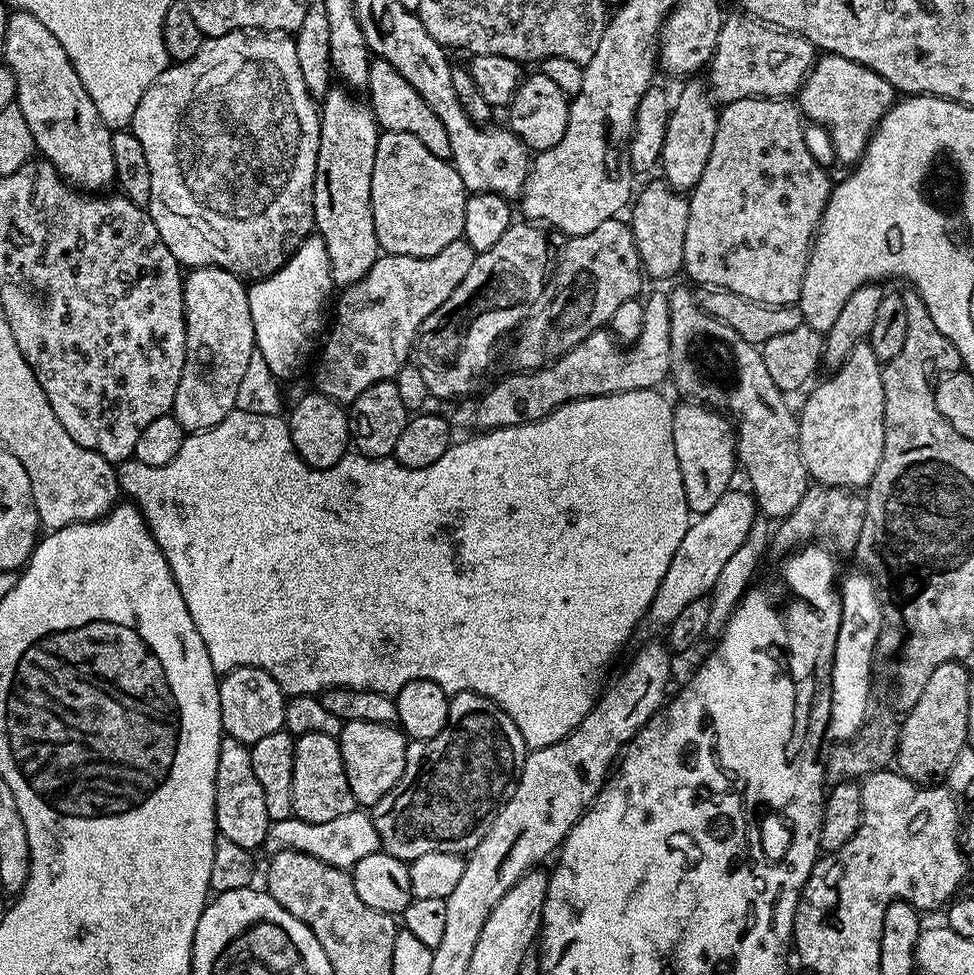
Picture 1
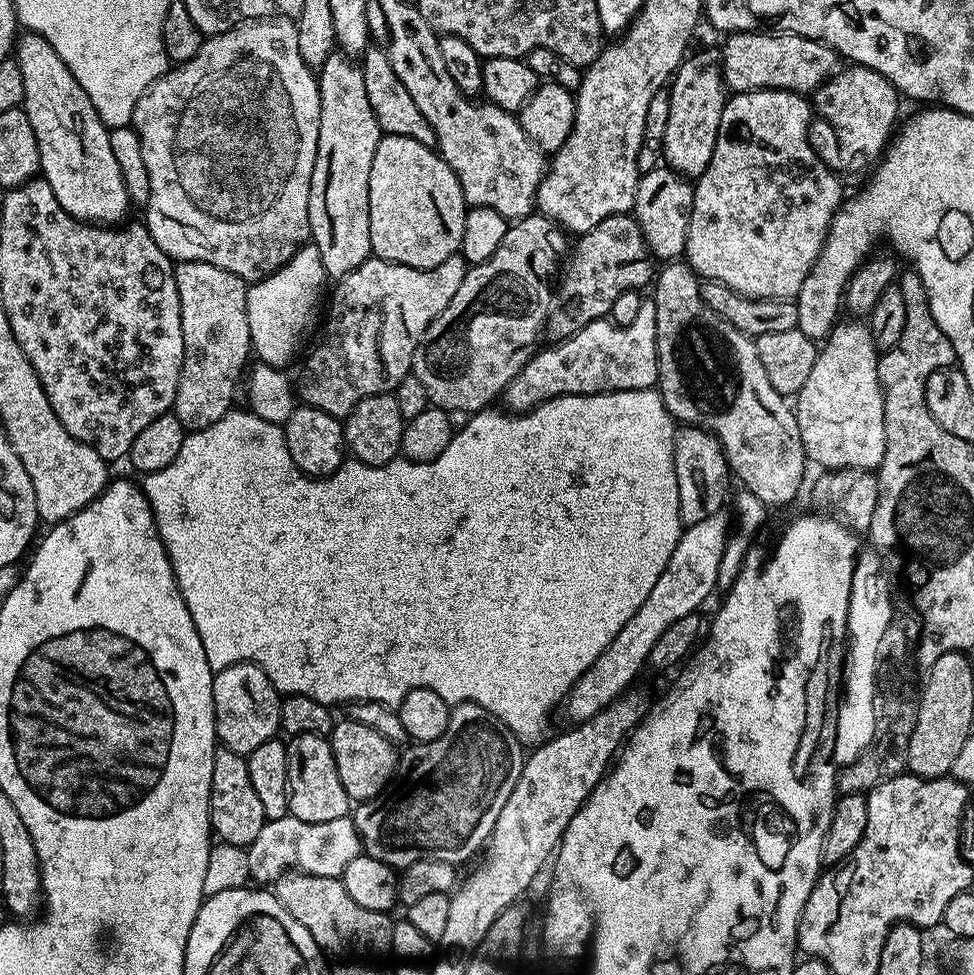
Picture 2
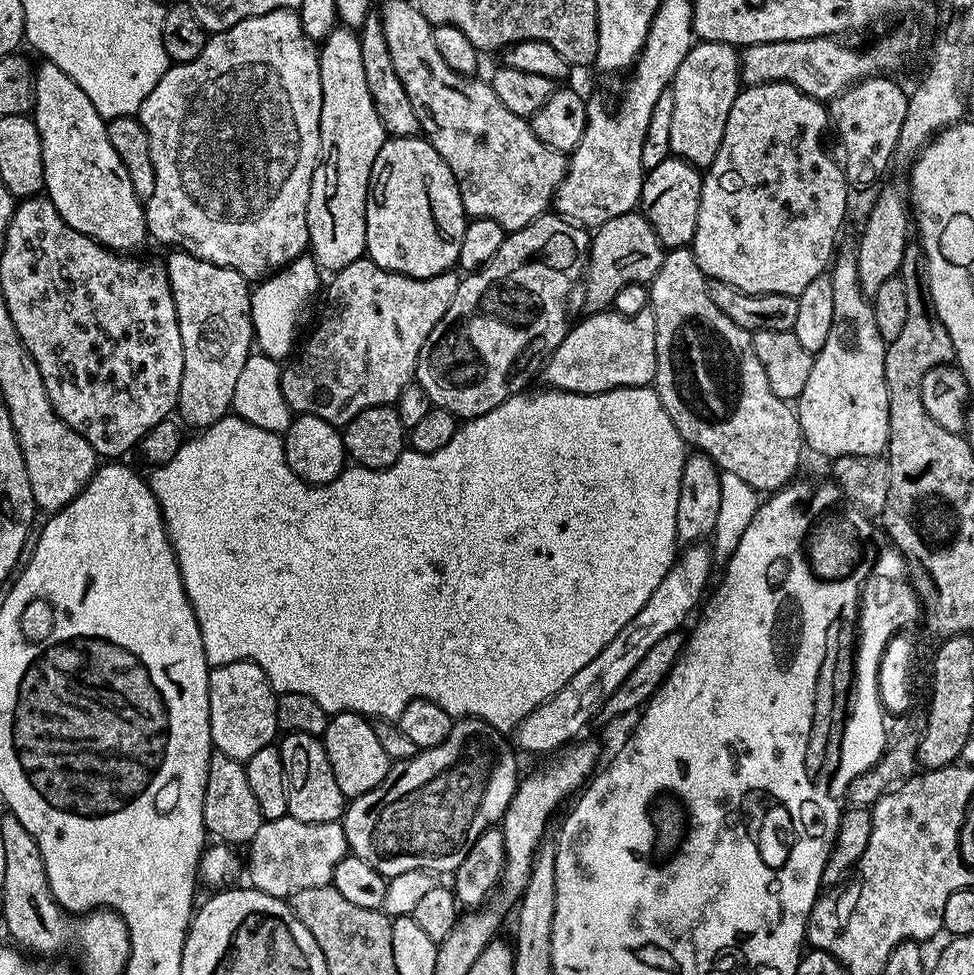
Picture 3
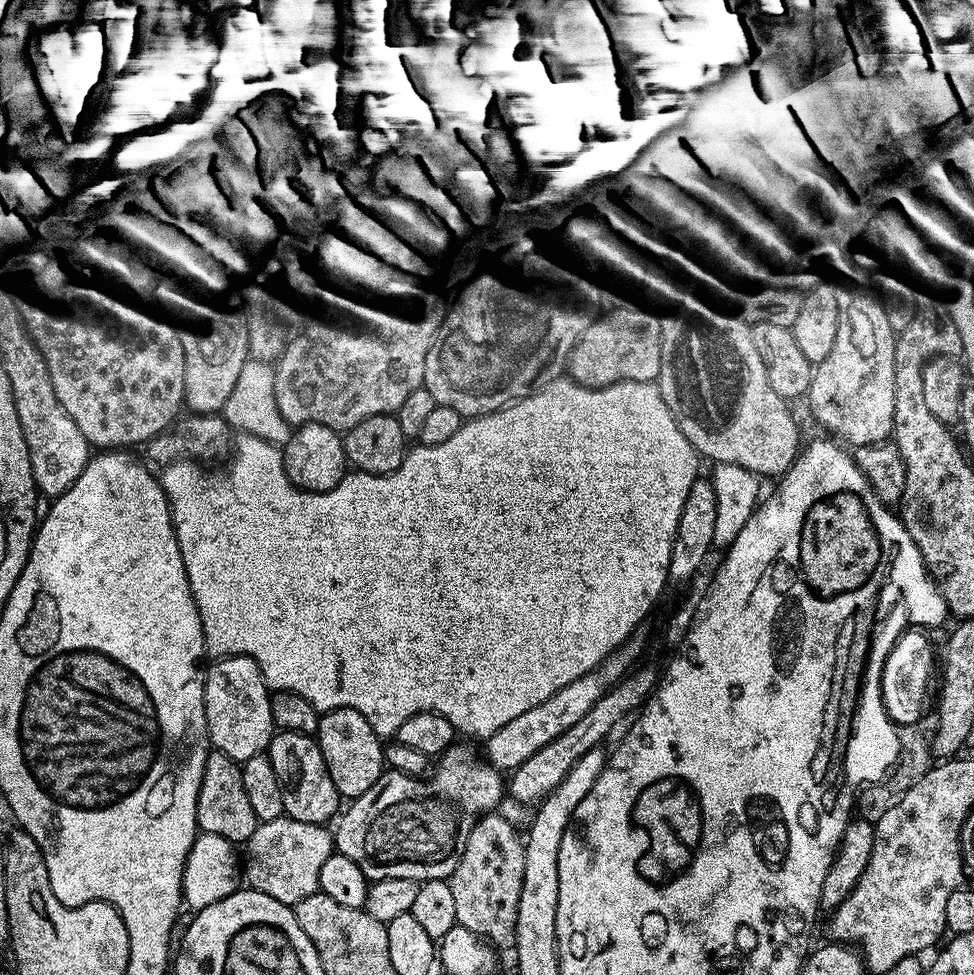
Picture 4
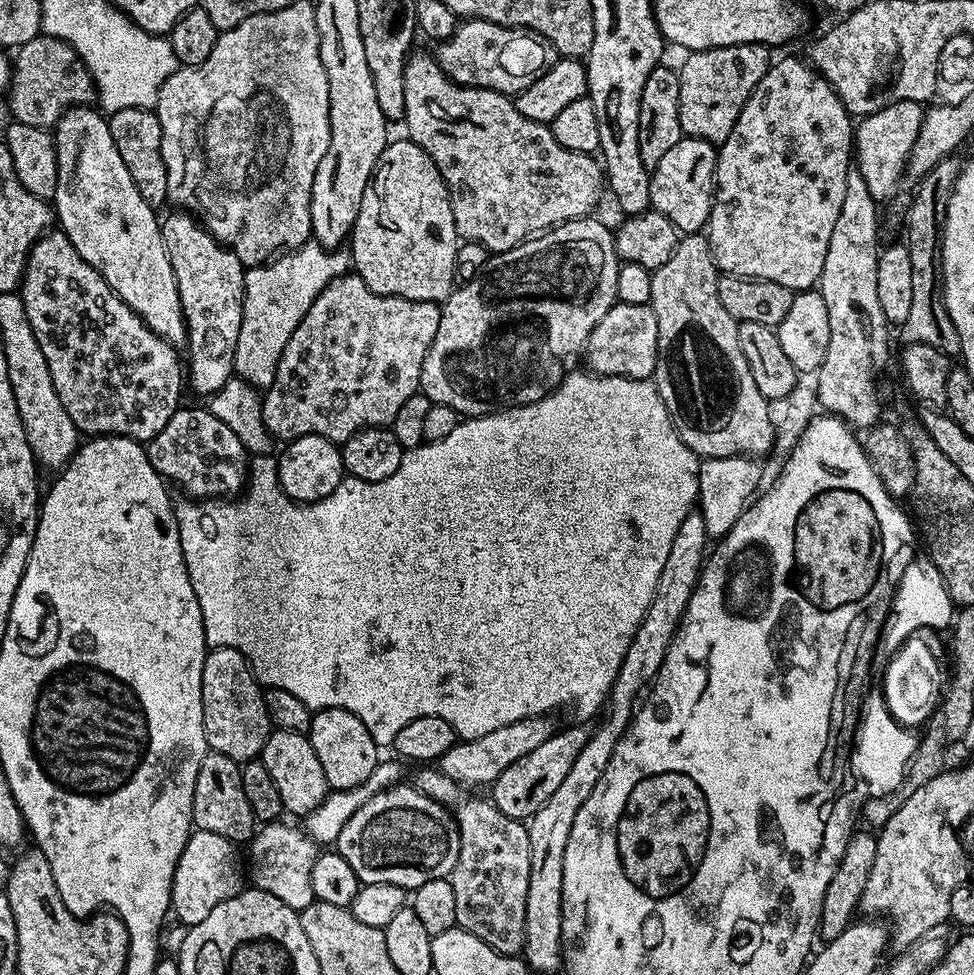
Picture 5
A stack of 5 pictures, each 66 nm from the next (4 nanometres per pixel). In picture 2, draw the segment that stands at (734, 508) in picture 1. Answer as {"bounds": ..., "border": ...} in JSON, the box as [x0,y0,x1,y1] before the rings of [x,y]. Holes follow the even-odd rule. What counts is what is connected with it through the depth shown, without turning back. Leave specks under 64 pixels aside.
{"bounds":[566,514,730,722],"border":[[[724,514],[706,518],[706,522],[689,524],[681,531],[680,541],[674,546],[674,554],[670,554],[670,562],[666,562],[666,570],[662,570],[662,578],[654,582],[654,590],[650,590],[646,602],[638,606],[634,618],[630,618],[630,622],[618,630],[614,642],[610,642],[610,646],[598,654],[594,663],[568,691],[566,705],[572,722],[589,720],[624,695],[633,687],[635,680],[632,679],[639,674],[640,667],[648,664],[650,650],[654,650],[654,642],[662,638],[662,633],[669,626],[674,626],[678,618],[686,618],[703,609],[704,601],[716,592],[718,566],[722,562],[722,550],[728,541],[729,531],[730,520]]]}

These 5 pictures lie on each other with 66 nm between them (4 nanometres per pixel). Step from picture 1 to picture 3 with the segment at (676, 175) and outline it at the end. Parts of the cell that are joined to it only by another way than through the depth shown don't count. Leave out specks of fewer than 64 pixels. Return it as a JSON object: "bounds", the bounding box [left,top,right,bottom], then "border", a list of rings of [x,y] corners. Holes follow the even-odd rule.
{"bounds":[670,40,742,170],"border":[[[700,40],[682,58],[682,66],[674,74],[671,85],[674,94],[674,114],[670,121],[670,153],[675,159],[685,160],[687,164],[701,170],[708,169],[722,146],[722,134],[726,134],[726,118],[730,118],[730,106],[742,91],[740,75],[740,52],[737,45],[723,44],[717,40]]]}

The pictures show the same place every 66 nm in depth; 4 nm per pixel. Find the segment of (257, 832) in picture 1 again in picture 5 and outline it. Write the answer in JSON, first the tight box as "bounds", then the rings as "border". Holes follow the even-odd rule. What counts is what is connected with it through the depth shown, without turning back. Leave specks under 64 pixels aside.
{"bounds":[192,751,258,842],"border":[[[209,751],[202,758],[202,766],[198,766],[198,778],[194,782],[192,795],[192,823],[197,829],[220,834],[233,842],[251,841],[257,831],[258,821],[242,786],[241,765],[226,754]]]}

